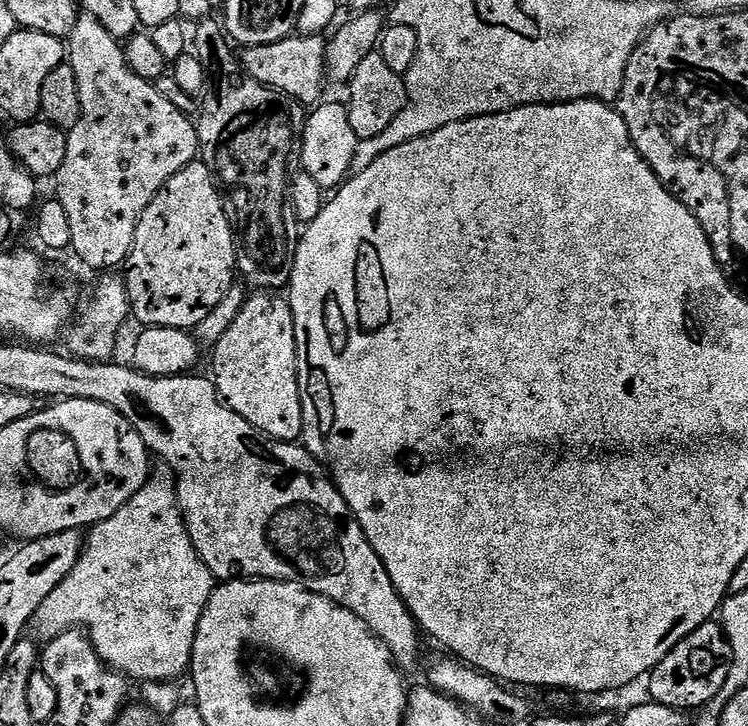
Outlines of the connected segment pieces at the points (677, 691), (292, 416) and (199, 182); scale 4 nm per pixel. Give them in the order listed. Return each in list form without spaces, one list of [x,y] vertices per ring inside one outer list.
[[[709,622],[698,626],[658,666],[646,677],[648,692],[655,703],[681,710],[699,710],[710,702],[722,690],[722,682],[726,682],[726,674],[730,674],[732,651],[730,642],[724,633],[724,626],[719,622]]]
[[[268,290],[249,295],[230,330],[213,348],[210,376],[221,400],[273,440],[299,441],[304,435],[304,407],[296,369],[294,314],[287,299]]]
[[[203,162],[187,164],[178,170],[178,174],[174,174],[174,178],[170,178],[170,182],[166,182],[166,186],[162,186],[154,202],[146,206],[136,227],[132,249],[122,272],[131,304],[131,315],[135,318],[137,316],[144,326],[195,330],[198,322],[202,322],[202,318],[206,318],[206,314],[218,306],[218,302],[226,295],[226,290],[230,290],[237,279],[237,247],[234,224],[212,169]]]

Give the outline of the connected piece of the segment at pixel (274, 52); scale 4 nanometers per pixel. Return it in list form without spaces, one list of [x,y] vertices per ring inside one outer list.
[[[293,34],[284,40],[270,42],[262,46],[247,46],[239,53],[240,64],[258,82],[275,92],[284,92],[297,102],[321,99],[320,91],[326,85],[324,71],[324,49],[326,40],[320,34]]]

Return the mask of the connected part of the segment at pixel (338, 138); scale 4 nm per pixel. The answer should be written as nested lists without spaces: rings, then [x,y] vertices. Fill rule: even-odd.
[[[343,103],[315,105],[312,113],[307,113],[302,124],[302,131],[298,136],[298,160],[299,167],[318,186],[325,190],[335,190],[349,179],[354,172],[354,154],[358,150],[358,141],[354,134],[354,126],[350,126],[350,114]]]

